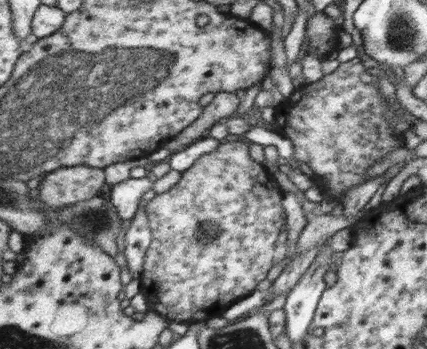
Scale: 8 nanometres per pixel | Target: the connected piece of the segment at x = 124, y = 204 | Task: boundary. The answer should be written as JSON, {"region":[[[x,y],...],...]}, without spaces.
{"region":[[[145,176],[143,178],[128,178],[111,187],[108,199],[117,209],[121,220],[133,220],[140,199],[147,193],[147,190],[153,188],[153,183]]]}

